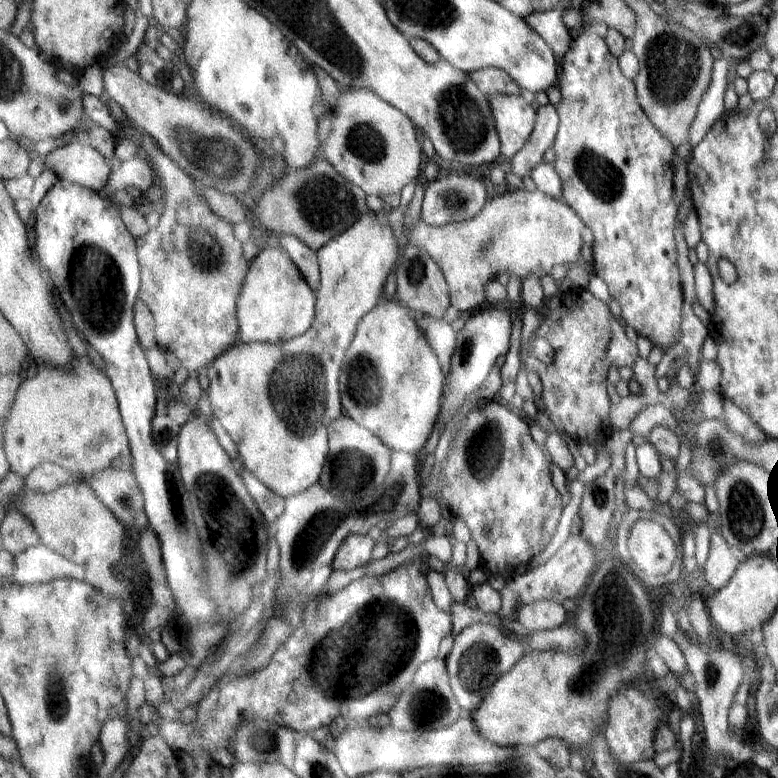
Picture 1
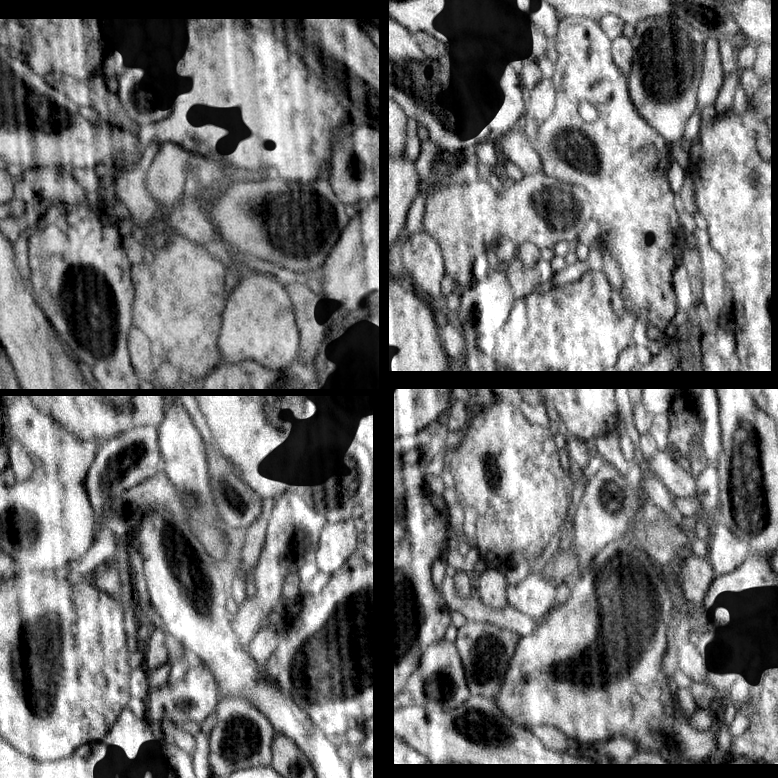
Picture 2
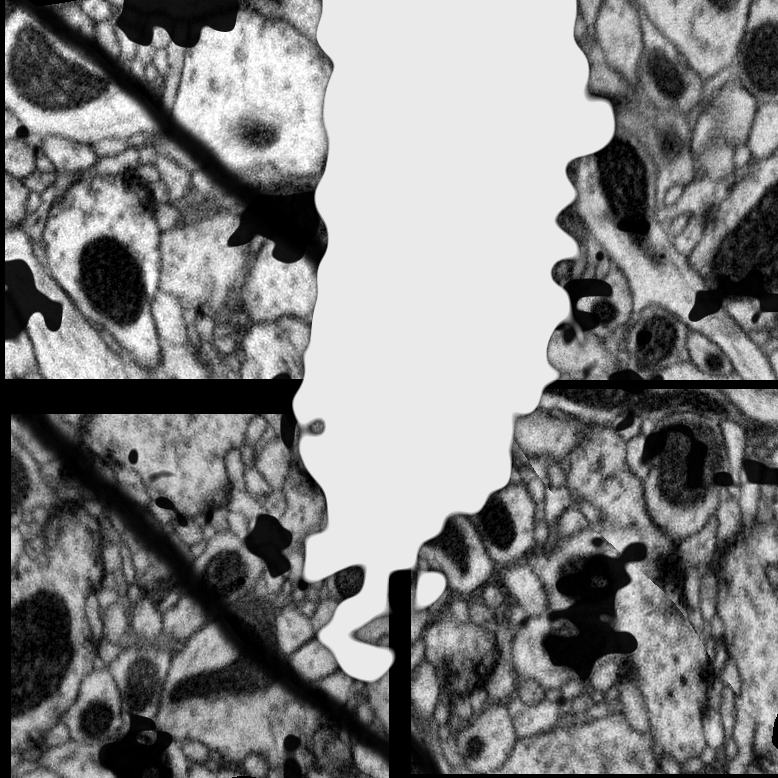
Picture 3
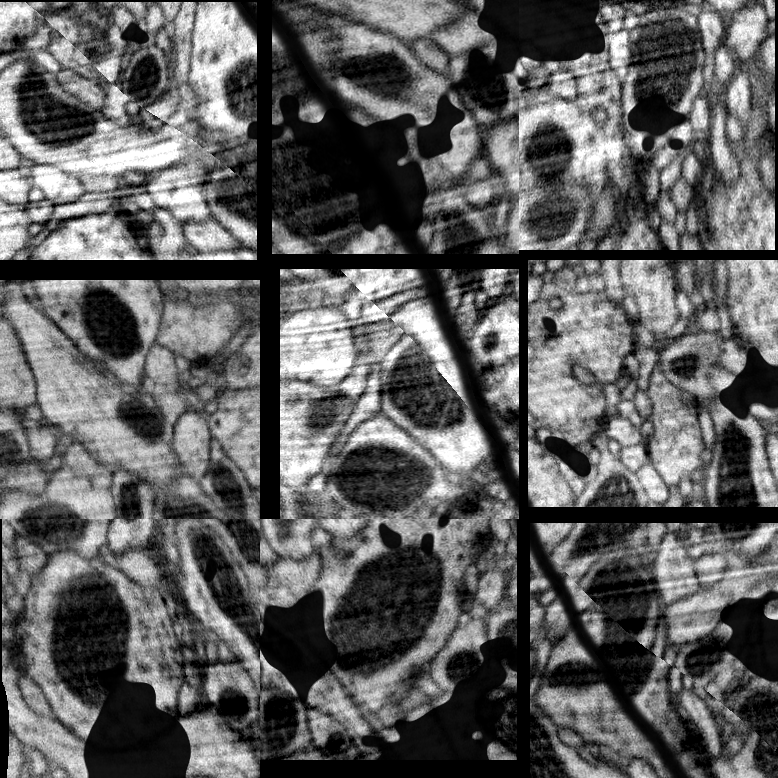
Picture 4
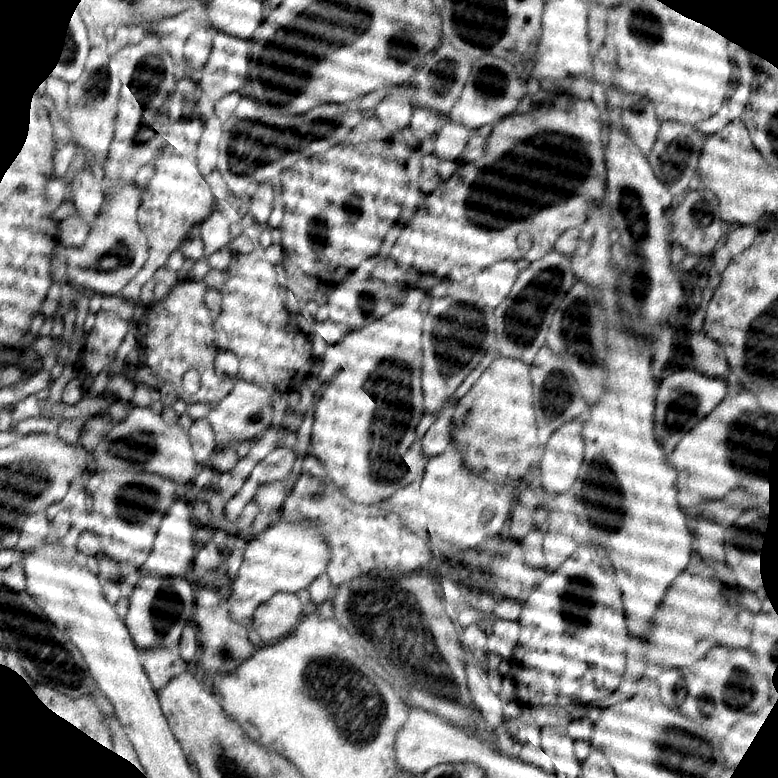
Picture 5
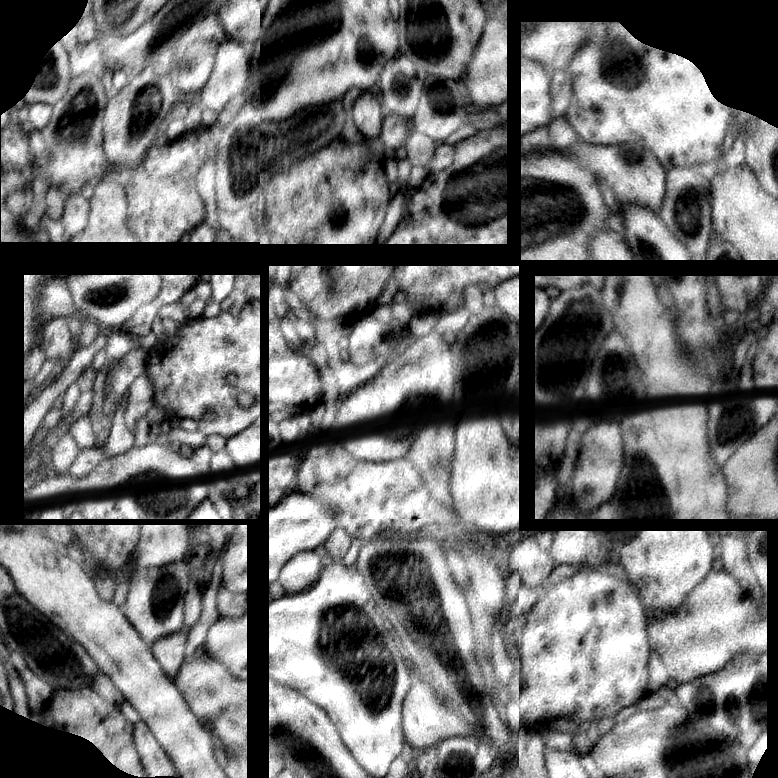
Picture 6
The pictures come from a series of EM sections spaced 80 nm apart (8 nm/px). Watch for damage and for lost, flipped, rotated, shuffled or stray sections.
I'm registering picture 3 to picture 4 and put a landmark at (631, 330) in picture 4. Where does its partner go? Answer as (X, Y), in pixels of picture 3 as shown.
(656, 753)

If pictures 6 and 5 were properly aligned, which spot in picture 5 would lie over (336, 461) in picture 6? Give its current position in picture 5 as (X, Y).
(321, 495)

